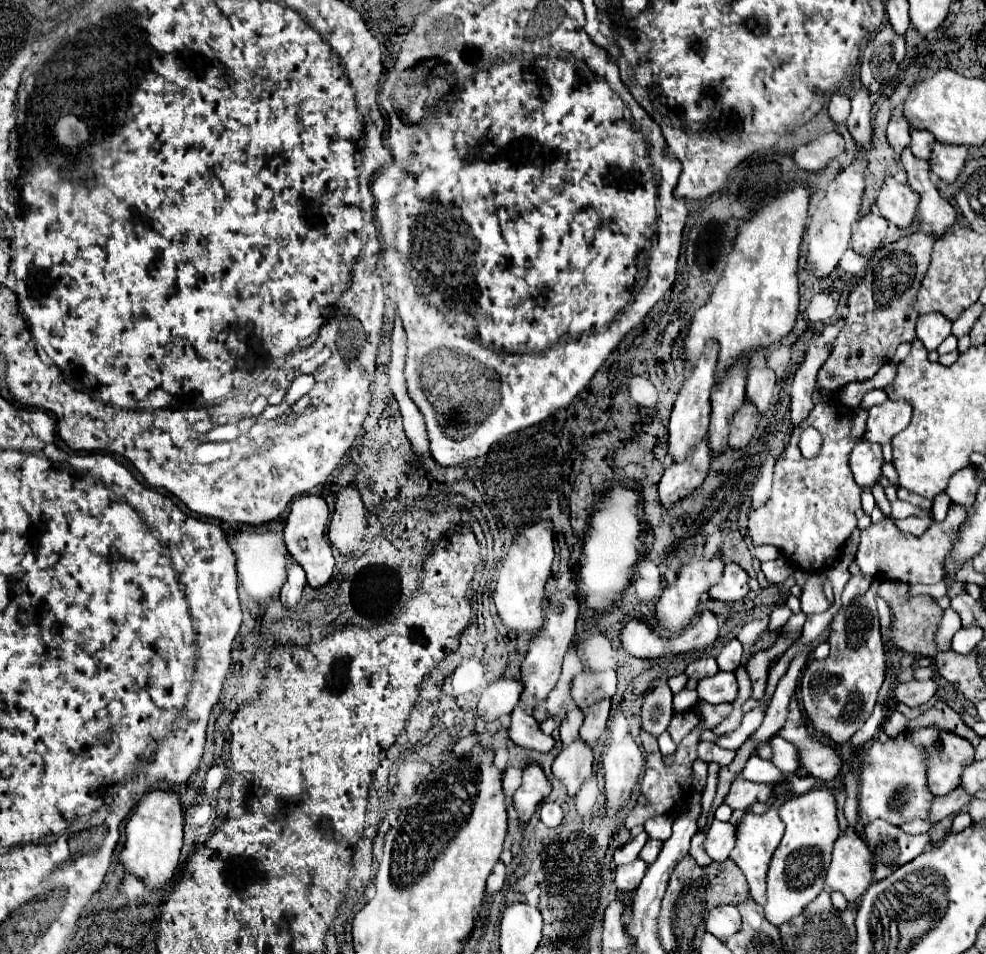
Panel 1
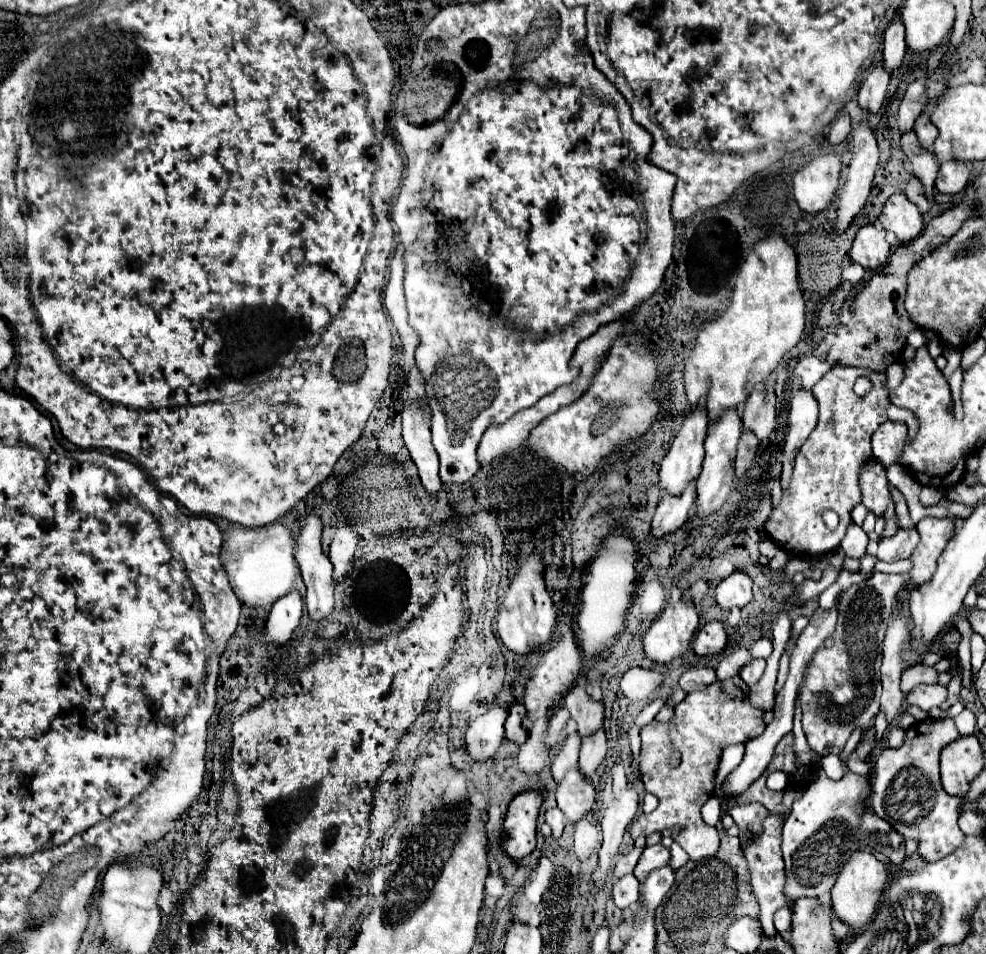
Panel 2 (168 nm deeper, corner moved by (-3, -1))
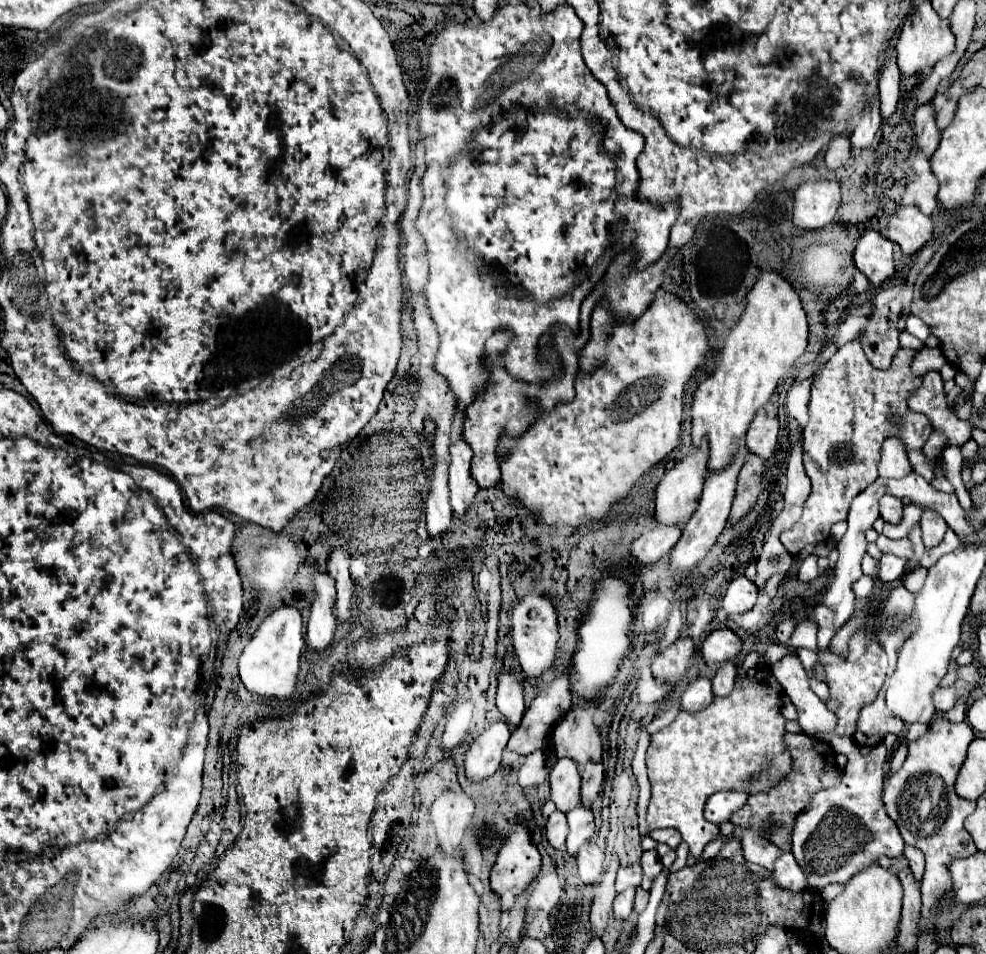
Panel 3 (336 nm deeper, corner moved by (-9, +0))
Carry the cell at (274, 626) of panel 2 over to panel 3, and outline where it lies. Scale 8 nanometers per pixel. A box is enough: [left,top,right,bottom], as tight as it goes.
[239,605,305,703]

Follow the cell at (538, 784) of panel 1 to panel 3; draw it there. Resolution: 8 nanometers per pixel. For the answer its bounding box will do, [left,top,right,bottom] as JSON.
[491,823,541,899]

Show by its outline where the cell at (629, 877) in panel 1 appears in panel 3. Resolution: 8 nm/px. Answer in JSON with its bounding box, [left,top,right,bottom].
[613,887,635,921]

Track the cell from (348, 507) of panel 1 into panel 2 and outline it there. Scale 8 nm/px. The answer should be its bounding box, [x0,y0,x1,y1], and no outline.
[329,526,359,582]

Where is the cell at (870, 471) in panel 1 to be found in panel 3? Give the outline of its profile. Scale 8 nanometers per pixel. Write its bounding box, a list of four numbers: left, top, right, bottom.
[881,495,903,523]

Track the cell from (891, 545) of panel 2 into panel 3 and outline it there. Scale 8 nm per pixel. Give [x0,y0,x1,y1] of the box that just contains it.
[877,555,905,583]

